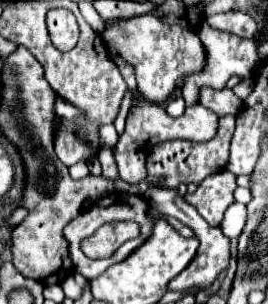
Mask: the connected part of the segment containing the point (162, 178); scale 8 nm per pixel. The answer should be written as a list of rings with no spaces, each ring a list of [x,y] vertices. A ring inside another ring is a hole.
[[[225,115],[219,119],[219,131],[215,135],[215,139],[207,141],[207,143],[193,143],[193,141],[167,141],[167,143],[159,143],[155,145],[149,155],[147,155],[147,177],[145,181],[141,181],[139,185],[129,185],[125,181],[119,179],[117,175],[117,163],[113,157],[111,149],[101,149],[97,159],[103,167],[103,175],[107,179],[115,181],[115,191],[117,193],[135,193],[135,195],[143,195],[143,191],[147,191],[147,187],[151,183],[157,183],[161,187],[171,187],[177,189],[179,183],[201,183],[207,175],[221,171],[227,165],[227,151],[229,151],[229,143],[231,143],[231,135],[235,131],[235,117],[233,115]]]

